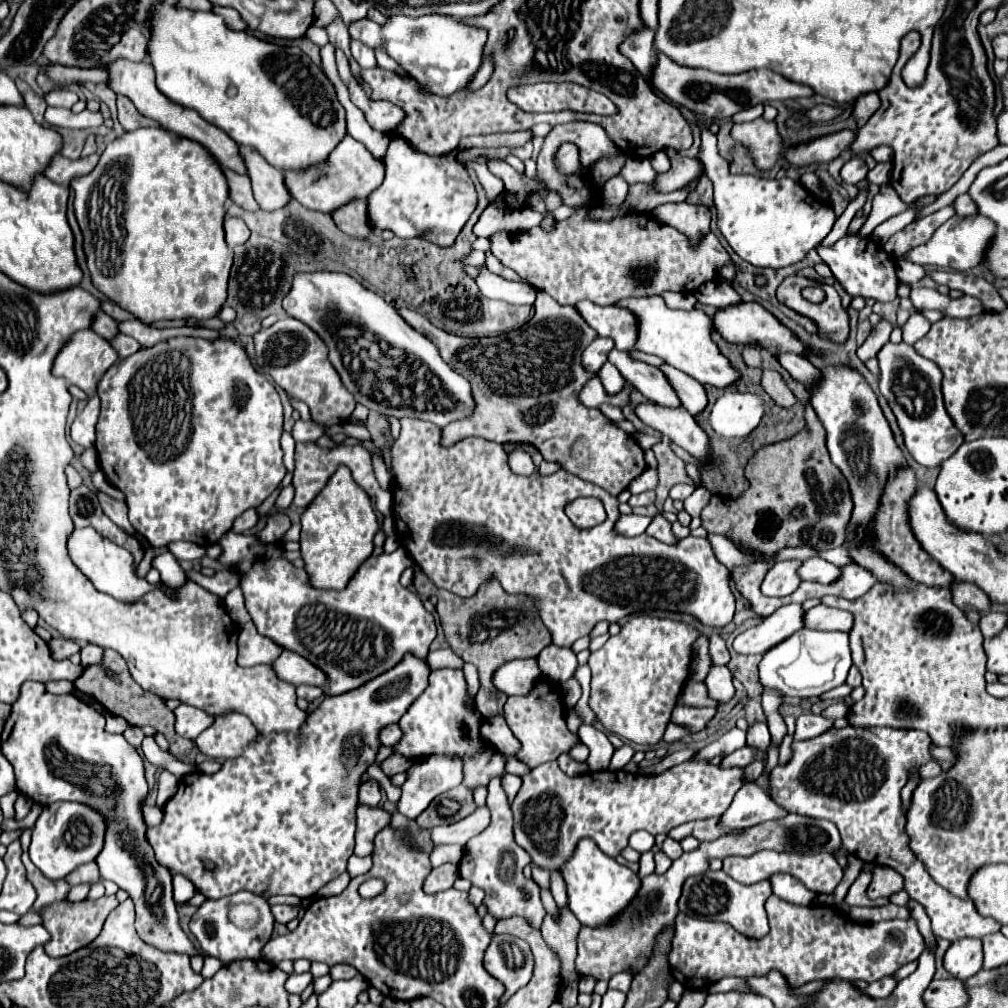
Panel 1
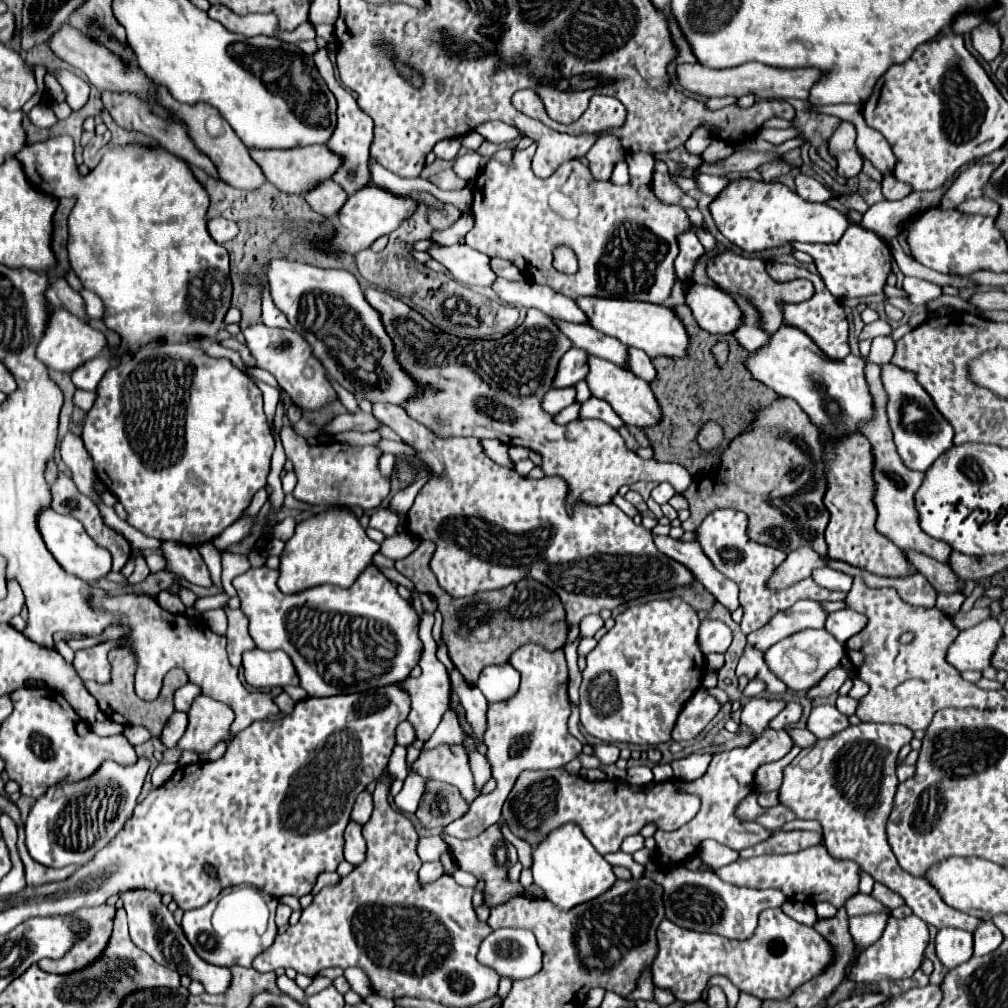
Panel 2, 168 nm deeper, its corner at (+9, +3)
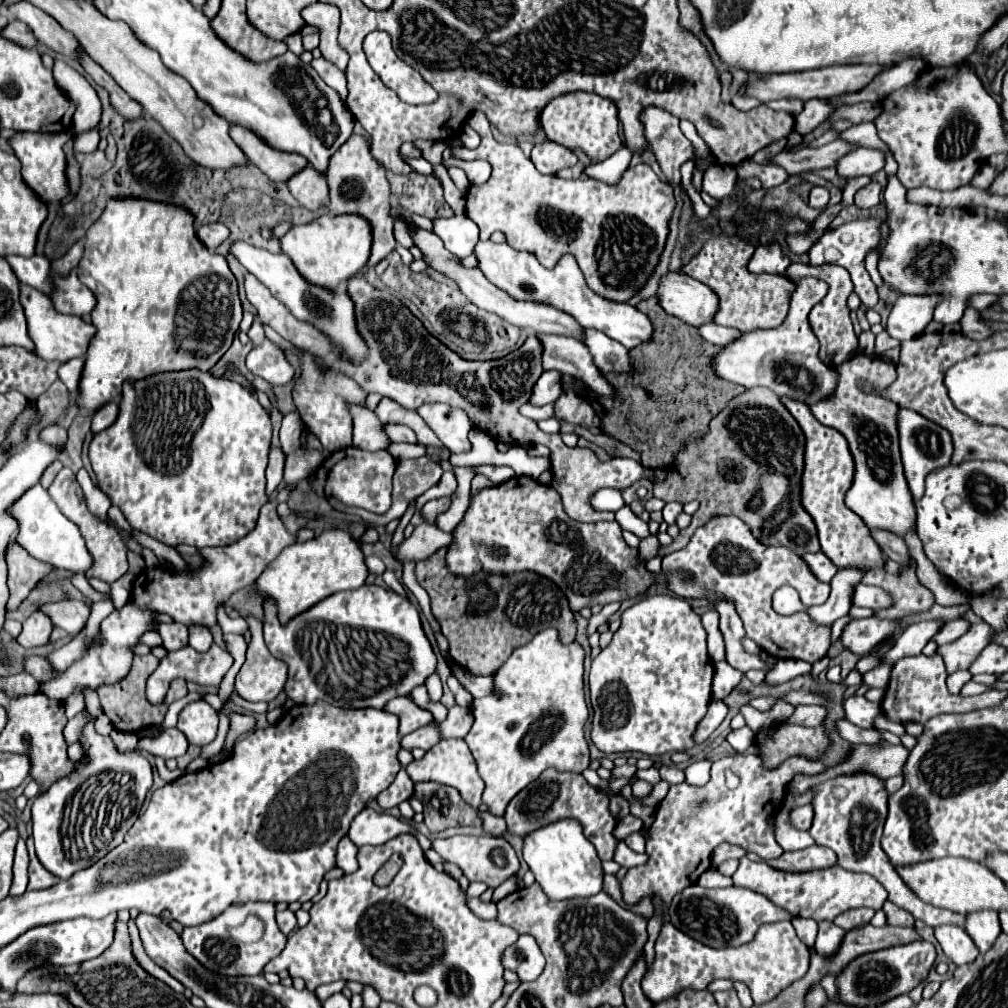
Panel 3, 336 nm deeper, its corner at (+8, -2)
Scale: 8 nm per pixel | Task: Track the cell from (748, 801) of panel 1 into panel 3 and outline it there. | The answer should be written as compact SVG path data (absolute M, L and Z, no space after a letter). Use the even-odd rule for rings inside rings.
M812 804L798 806L798 808L794 808L792 814L790 814L790 822L792 822L798 830L810 830L812 818L814 818L814 808L812 808Z

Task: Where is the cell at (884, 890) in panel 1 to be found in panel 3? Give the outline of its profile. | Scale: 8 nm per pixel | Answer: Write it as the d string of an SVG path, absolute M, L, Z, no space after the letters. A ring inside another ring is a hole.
M886 902L882 910L890 926L914 926L914 918L912 914L906 914L906 910L898 910L898 906L890 906L890 902Z

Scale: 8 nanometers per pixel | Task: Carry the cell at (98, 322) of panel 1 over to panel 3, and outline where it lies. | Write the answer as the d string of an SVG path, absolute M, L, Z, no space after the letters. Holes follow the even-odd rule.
M34 254L30 258L24 256L6 256L6 262L10 264L12 272L16 274L16 278L28 286L34 286L46 294L50 294L50 278L48 278L48 270L50 270L50 262L46 256Z

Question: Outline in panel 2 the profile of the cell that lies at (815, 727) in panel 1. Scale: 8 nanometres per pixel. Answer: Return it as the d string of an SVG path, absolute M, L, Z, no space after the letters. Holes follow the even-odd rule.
M817 705L811 709L811 715L807 719L807 729L817 737L831 737L833 733L845 729L849 725L847 717L837 711L837 707L831 705Z

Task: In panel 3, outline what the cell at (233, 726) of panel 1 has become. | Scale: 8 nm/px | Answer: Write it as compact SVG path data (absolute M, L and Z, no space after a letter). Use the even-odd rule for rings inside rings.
M204 700L190 702L178 714L178 730L186 734L188 742L194 746L206 746L216 738L218 730L218 712Z

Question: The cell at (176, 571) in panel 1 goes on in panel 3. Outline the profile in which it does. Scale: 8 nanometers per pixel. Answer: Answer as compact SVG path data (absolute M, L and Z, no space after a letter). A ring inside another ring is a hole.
M192 626L190 628L190 646L196 648L198 652L208 652L212 646L212 634L202 626Z

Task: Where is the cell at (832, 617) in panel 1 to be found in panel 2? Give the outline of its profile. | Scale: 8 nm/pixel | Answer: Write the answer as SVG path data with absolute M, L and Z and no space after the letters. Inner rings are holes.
M851 609L829 613L825 619L825 629L841 643L845 643L855 633L859 633L863 627L865 627L865 617L861 617L861 613Z

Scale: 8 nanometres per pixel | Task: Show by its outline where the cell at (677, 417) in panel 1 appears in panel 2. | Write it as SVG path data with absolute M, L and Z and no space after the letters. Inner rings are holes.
M589 355L589 375L587 375L585 381L587 381L587 385L589 385L589 389L595 397L601 397L601 399L611 403L611 407L625 421L625 425L653 427L653 425L661 423L661 419L663 419L661 405L655 399L655 395L651 391L651 385L647 381L635 377L631 371L617 369L617 365L613 365L611 361Z

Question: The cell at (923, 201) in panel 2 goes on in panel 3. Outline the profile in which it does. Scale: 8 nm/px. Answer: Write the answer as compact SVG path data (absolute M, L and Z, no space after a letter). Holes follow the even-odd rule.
M986 164L978 174L976 174L976 178L974 178L974 182L972 182L972 186L978 186L978 188L988 188L990 184L992 184L992 180L994 180L994 170L990 170L990 166Z

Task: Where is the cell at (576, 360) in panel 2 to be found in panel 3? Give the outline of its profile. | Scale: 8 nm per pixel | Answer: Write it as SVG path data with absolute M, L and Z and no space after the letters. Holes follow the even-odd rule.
M556 370L544 372L538 382L534 384L532 396L530 396L530 404L532 406L544 406L554 402L560 396L560 374Z

